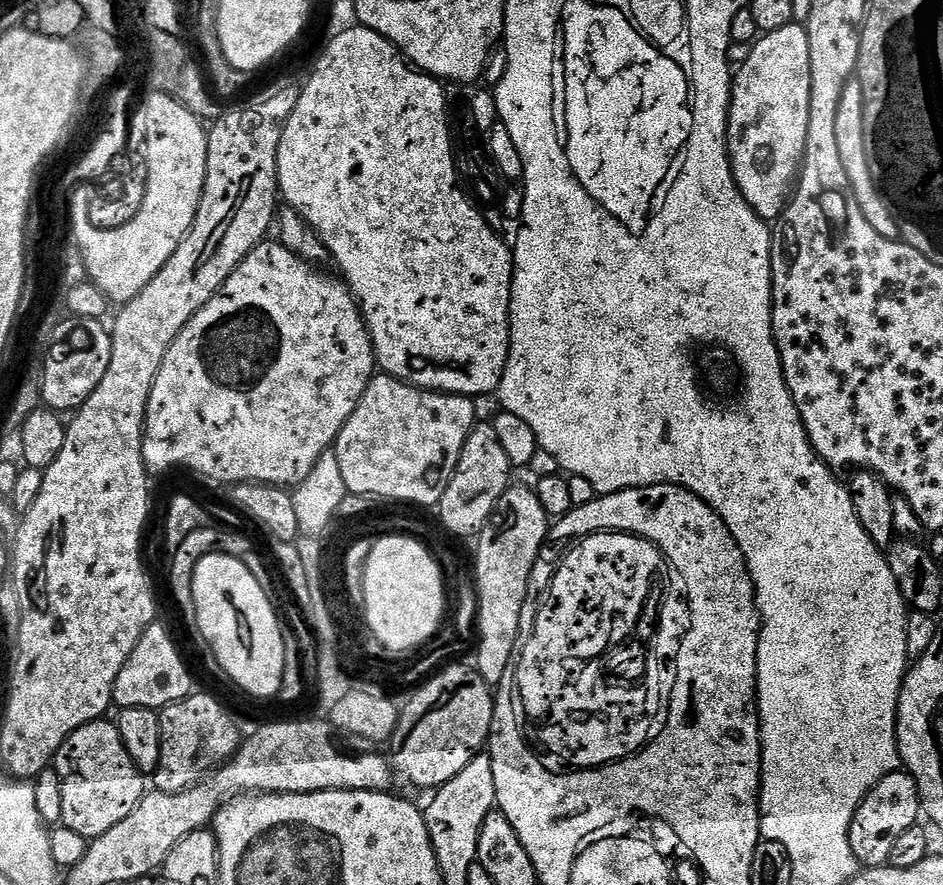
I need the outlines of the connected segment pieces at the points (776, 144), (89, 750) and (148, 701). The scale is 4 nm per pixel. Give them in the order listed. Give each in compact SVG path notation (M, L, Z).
M803 23L763 33L747 49L748 57L735 69L728 115L728 157L734 182L750 207L765 222L779 220L794 191L804 163L806 130L810 126L810 38Z
M111 719L91 720L86 726L74 730L70 738L64 740L63 746L56 752L54 767L62 782L62 824L74 830L74 834L82 834L89 842L97 840L106 830L118 826L134 806L144 797L146 791L145 773L139 772L126 754L126 746L122 742L122 734L118 734L115 723Z
M157 622L145 630L138 646L134 646L134 654L130 654L126 666L122 666L116 685L112 687L112 698L117 709L142 706L159 710L193 695L192 676L171 634L162 624Z

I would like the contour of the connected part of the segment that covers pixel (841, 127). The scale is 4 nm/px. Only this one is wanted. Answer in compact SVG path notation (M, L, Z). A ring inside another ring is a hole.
M853 82L845 86L842 102L838 102L838 118L834 125L838 138L838 151L842 158L842 167L846 170L846 178L850 178L851 193L856 197L858 206L862 206L862 214L866 214L866 222L882 234L887 240L900 239L900 231L892 219L892 209L887 200L880 194L874 182L874 174L870 170L870 158L866 154L866 134L864 133L864 95L859 83Z

